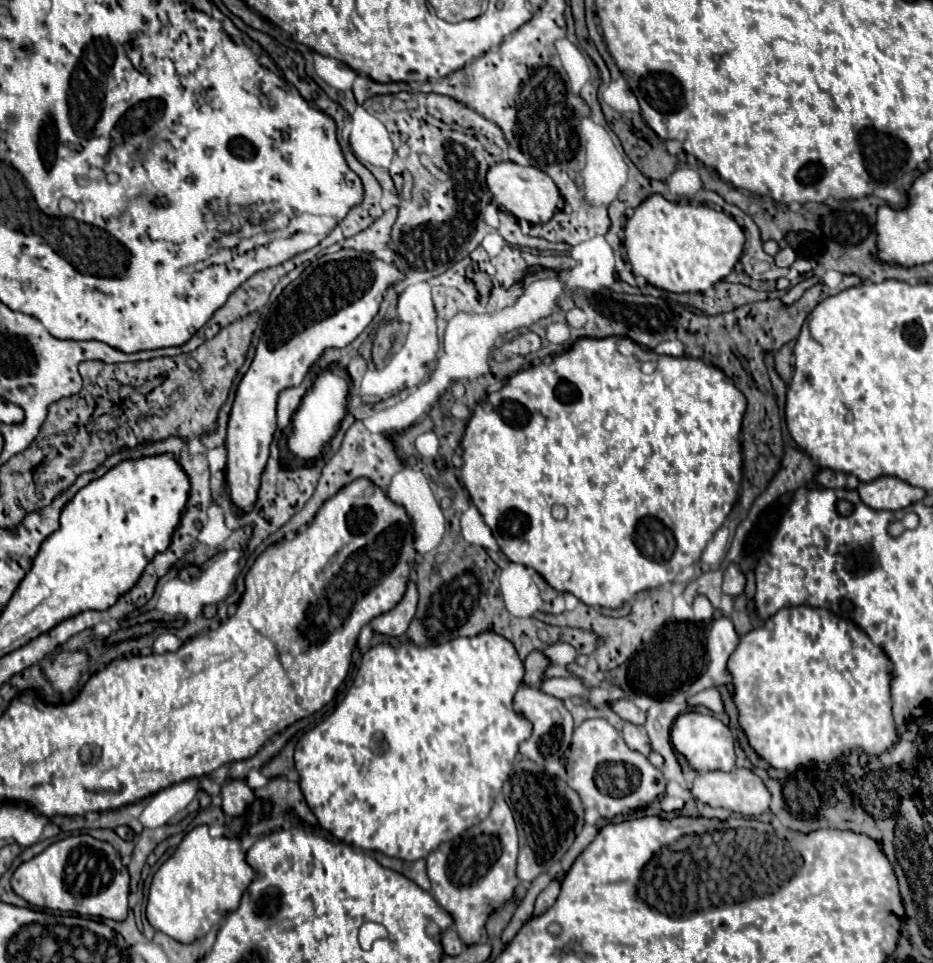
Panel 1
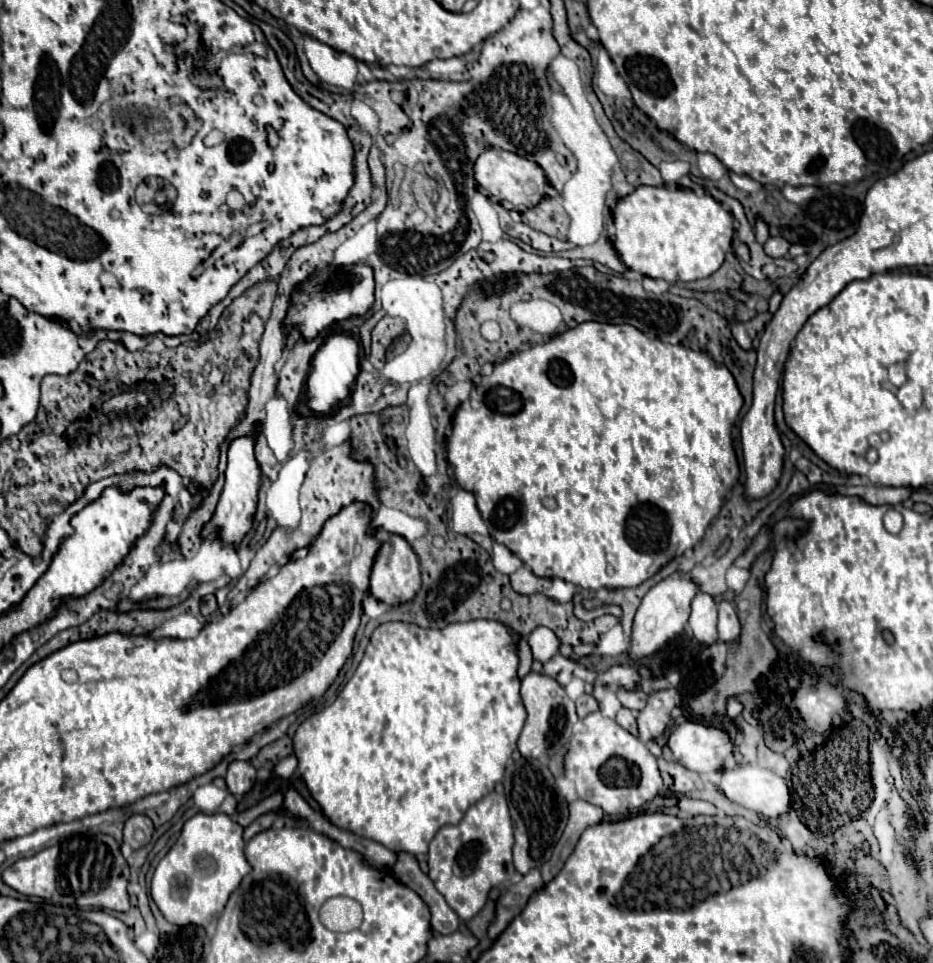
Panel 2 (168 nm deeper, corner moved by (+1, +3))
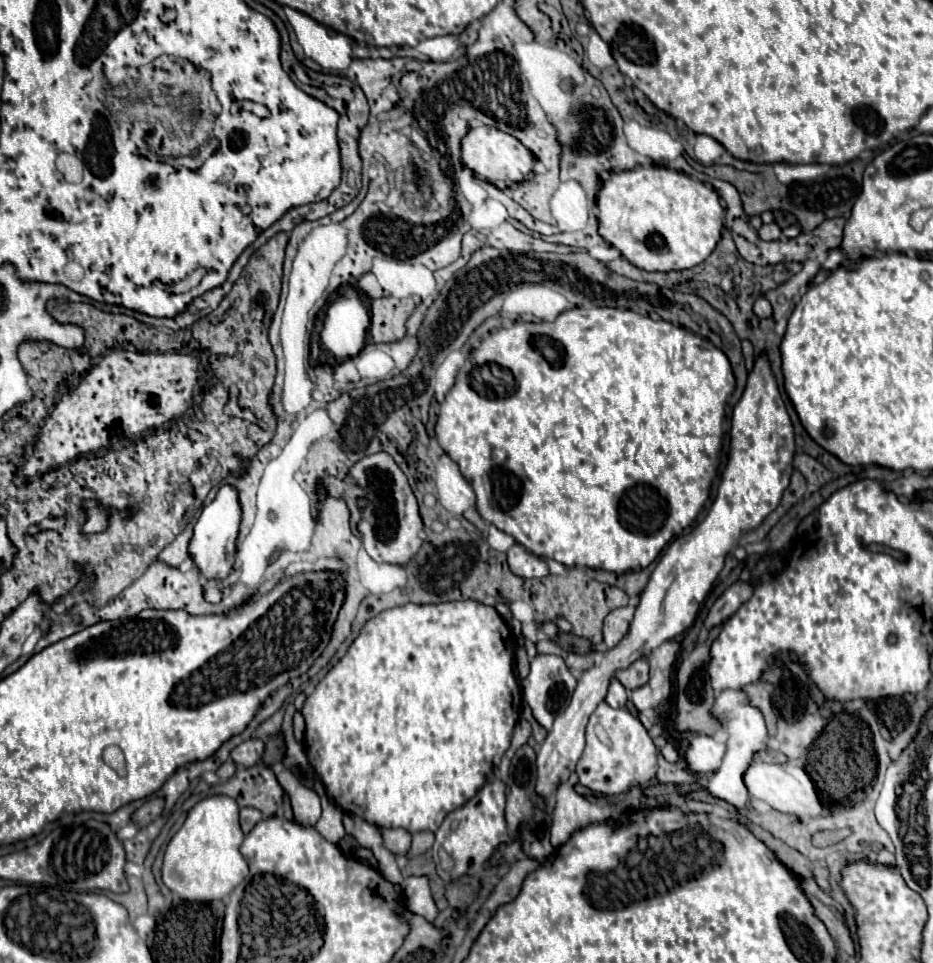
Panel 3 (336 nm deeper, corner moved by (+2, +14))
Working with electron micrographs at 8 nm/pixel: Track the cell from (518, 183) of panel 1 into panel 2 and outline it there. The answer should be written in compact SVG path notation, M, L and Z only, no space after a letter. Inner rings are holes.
M505 150L483 152L475 162L475 180L495 198L511 202L515 206L523 204L525 208L533 208L535 204L539 204L539 200L543 200L545 196L545 186L547 186L545 172L543 168L539 168L539 164L529 162L527 158L521 158L515 152L505 152Z

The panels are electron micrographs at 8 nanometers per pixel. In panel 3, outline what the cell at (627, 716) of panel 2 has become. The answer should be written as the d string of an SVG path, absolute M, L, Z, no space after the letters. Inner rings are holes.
M612 677L610 687L608 687L608 695L606 695L606 703L610 707L624 707L626 701L628 701L628 693L626 693L624 685L616 677Z

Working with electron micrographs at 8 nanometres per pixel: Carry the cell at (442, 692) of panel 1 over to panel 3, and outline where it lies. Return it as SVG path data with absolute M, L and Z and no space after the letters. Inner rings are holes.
M452 601L452 603L430 603L430 605L402 605L394 609L386 609L374 619L370 619L358 637L348 647L346 655L326 673L326 677L316 685L314 693L306 699L302 713L306 719L306 755L316 775L322 779L326 793L334 797L336 805L350 813L366 819L372 825L380 827L402 827L410 833L418 831L436 831L444 817L462 807L476 791L486 783L488 775L500 765L502 755L510 747L512 729L518 721L522 691L520 683L514 675L514 651L516 639L498 611L490 605L482 605L478 601Z

